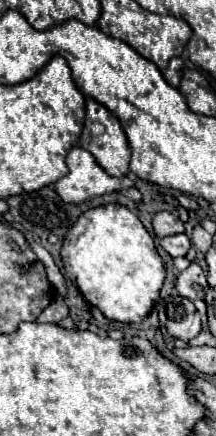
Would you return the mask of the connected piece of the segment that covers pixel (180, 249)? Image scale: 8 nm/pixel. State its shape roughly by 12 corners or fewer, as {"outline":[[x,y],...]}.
{"outline":[[186,233],[168,235],[160,245],[172,257],[184,257],[190,249]]}

